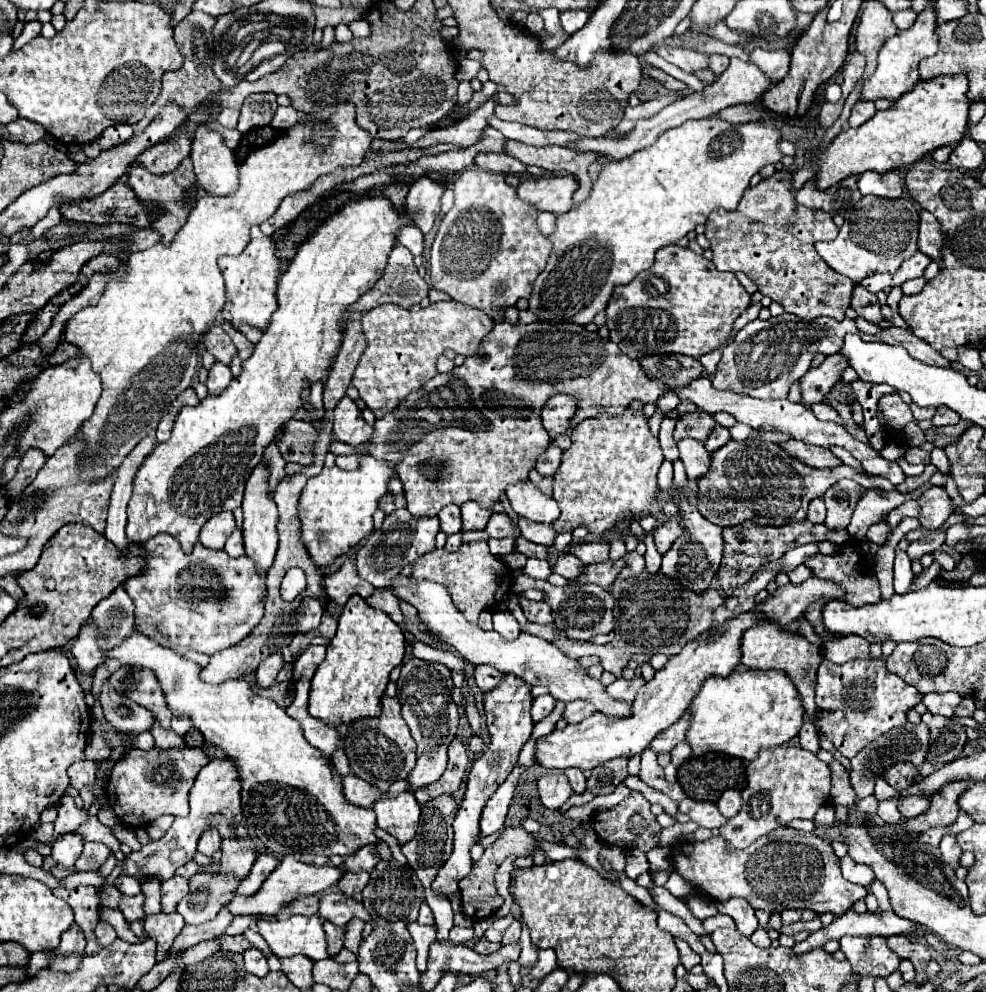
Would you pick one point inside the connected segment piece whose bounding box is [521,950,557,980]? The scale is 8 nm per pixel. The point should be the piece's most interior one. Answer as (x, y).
(546, 963)

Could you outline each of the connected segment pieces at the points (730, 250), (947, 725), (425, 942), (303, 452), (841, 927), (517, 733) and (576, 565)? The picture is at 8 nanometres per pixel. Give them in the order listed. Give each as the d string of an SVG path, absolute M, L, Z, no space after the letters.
M789 168L777 170L757 186L749 186L735 210L713 210L705 228L717 270L745 272L763 296L779 302L785 312L805 322L819 316L845 318L845 310L851 304L853 282L835 274L815 250L817 240L833 240L839 228L829 212L805 208L795 202L793 174Z
M925 712L923 716L923 724L929 728L929 752L927 752L927 760L941 768L947 762L953 762L955 758L961 756L963 746L967 742L965 736L965 728L961 724L955 724L951 718L945 716L937 716L931 712Z
M419 922L409 926L411 930L411 938L415 942L417 957L417 970L425 972L427 970L427 958L429 958L429 946L435 942L435 926L421 926Z
M289 420L283 424L277 438L279 452L285 462L295 462L307 466L313 460L313 444L317 440L317 430L303 420Z
M875 880L875 882L872 882L870 885L870 888L876 896L877 902L879 902L877 912L865 912L865 914L845 912L845 914L837 916L829 926L823 926L821 930L817 930L817 932L809 934L809 938L807 938L807 940L803 940L801 944L797 944L797 946L793 948L793 950L795 950L795 954L805 954L805 952L807 952L807 950L811 950L811 948L819 948L819 946L823 946L823 944L825 944L825 942L829 942L829 940L841 940L843 936L871 936L871 934L879 934L879 936L889 938L889 936L895 936L895 934L903 934L903 936L907 936L907 934L913 934L913 932L917 930L915 922L911 922L911 920L903 920L903 918L899 918L899 916L895 916L895 914L893 914L891 904L889 904L889 896L887 896L887 890L885 890L883 882Z
M503 674L501 682L495 688L483 692L485 724L487 724L491 740L489 740L489 746L483 750L483 754L473 762L473 766L469 770L467 790L465 790L459 814L453 820L453 828L455 828L455 848L453 848L453 854L445 862L445 868L439 870L437 878L431 884L433 892L441 894L447 900L453 894L457 894L457 882L461 878L465 878L469 874L469 870L471 870L469 846L475 842L475 838L479 834L479 818L481 818L481 810L483 810L485 802L495 794L495 790L501 786L501 782L505 782L505 778L509 776L509 772L517 764L517 756L519 756L523 744L531 738L531 732L533 732L531 704L533 704L531 684L527 684L525 680L517 678L515 674Z
M565 552L565 554L561 554L561 556L551 564L551 570L557 572L557 574L561 574L561 576L567 578L567 580L573 580L573 578L577 578L577 576L581 574L583 562L581 562L577 556Z

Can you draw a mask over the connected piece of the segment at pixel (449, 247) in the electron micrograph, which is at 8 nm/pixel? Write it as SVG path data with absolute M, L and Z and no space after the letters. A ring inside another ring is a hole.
M473 166L459 174L453 188L455 206L445 214L429 256L431 286L503 322L505 308L531 296L533 282L551 254L551 242L537 228L537 206L519 200L503 174Z

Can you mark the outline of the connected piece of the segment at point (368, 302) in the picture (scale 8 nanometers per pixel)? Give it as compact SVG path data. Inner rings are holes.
M397 244L395 250L389 254L389 262L385 274L377 280L377 284L365 292L349 310L345 312L343 326L347 324L349 314L353 312L367 312L381 304L399 304L399 306L413 306L419 304L429 292L427 282L419 276L417 266L413 264L413 254Z

